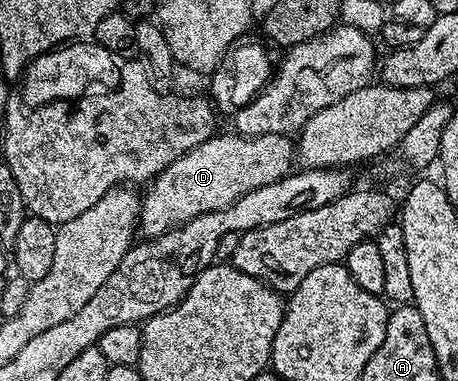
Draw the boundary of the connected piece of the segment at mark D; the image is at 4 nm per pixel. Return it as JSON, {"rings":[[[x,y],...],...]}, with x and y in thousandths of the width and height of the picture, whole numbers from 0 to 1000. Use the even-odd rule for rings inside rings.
{"rings":[[[517,346],[500,349],[478,349],[445,378],[419,388],[402,409],[386,415],[373,436],[352,446],[345,465],[325,480],[328,504],[306,530],[306,604],[308,612],[319,612],[312,617],[321,627],[345,625],[358,609],[439,562],[493,551],[541,504],[576,493],[635,454],[640,436],[633,433],[646,425],[646,383],[640,370],[633,375],[635,365],[627,354],[570,352],[557,362],[539,362]]]}

